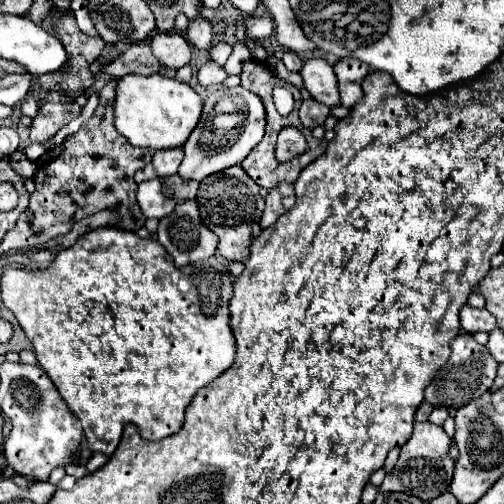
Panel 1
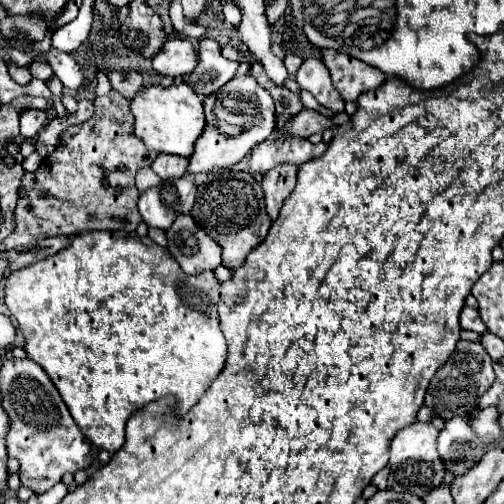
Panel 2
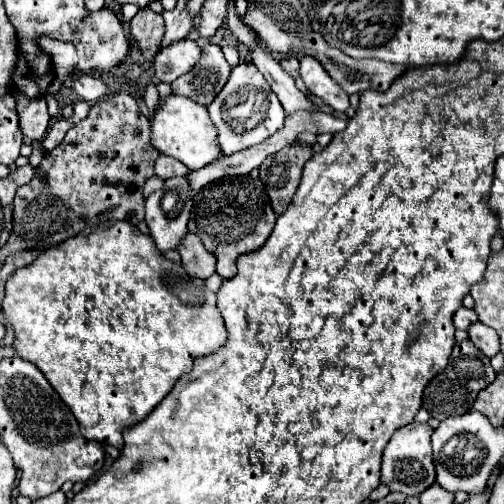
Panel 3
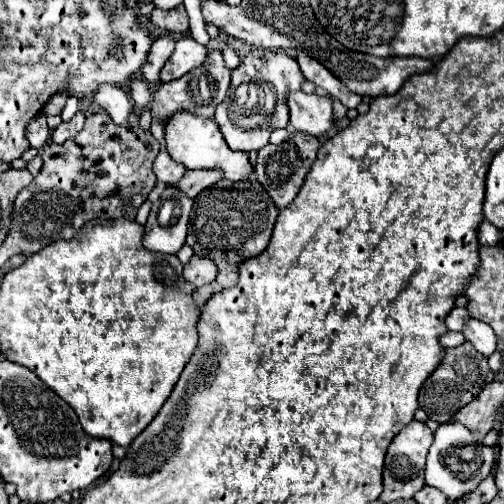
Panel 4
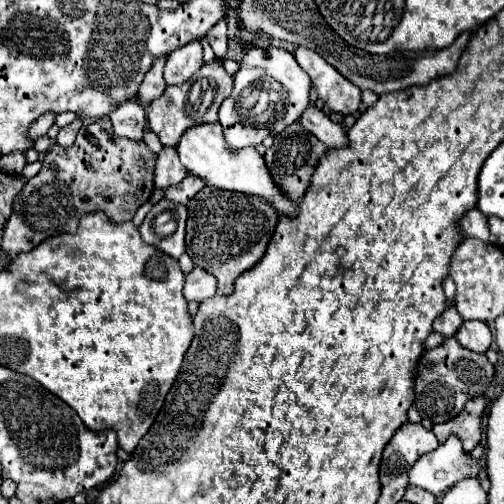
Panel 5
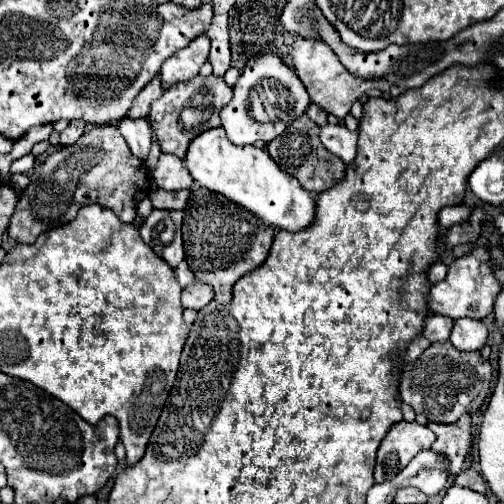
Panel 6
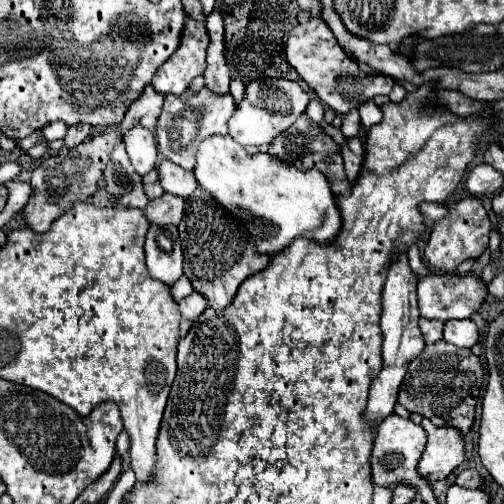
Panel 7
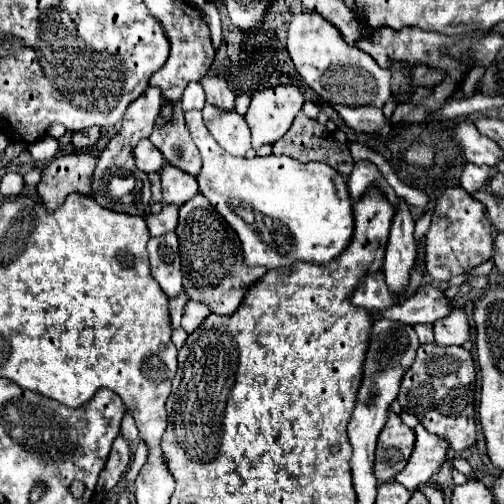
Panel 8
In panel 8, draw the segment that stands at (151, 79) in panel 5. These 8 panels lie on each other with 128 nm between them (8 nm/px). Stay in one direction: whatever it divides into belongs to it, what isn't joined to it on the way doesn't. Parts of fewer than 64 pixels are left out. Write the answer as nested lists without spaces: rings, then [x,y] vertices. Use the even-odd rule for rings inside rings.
[[[148,86],[146,92],[126,108],[120,132],[102,150],[100,160],[92,174],[92,194],[100,206],[110,208],[114,212],[122,212],[122,214],[134,214],[134,216],[144,214],[150,200],[150,180],[146,172],[140,172],[136,168],[136,160],[132,160],[132,152],[142,138],[150,136],[154,120],[160,112],[160,106],[162,106],[160,88]]]

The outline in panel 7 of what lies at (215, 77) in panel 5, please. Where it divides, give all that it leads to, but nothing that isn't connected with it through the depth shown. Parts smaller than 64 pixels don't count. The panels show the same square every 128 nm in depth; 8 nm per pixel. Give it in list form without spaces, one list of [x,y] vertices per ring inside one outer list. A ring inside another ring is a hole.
[[[202,88],[198,94],[194,94],[190,90],[186,90],[180,96],[166,94],[164,108],[162,108],[162,114],[160,114],[158,124],[156,124],[156,142],[158,142],[160,154],[186,170],[194,170],[196,144],[200,140],[196,130],[200,126],[200,120],[206,120],[206,122],[216,120],[216,134],[222,134],[222,130],[228,130],[228,120],[230,120],[234,110],[236,110],[236,102],[230,94],[222,96],[222,94],[214,94],[206,88]],[[204,100],[210,100],[210,102],[204,102]]]

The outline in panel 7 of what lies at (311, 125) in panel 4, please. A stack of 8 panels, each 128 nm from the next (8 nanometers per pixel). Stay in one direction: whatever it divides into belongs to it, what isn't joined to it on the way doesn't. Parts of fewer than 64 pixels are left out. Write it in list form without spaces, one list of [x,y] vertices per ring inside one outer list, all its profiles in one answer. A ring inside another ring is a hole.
[[[348,138],[348,142],[342,144],[342,158],[344,158],[344,168],[346,168],[346,176],[350,180],[350,184],[356,182],[360,168],[364,164],[364,144],[360,138]]]

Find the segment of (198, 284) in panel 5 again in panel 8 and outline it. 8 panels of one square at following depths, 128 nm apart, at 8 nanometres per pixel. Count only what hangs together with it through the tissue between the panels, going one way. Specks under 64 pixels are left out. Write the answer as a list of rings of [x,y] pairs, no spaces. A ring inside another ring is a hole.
[[[188,300],[188,302],[186,302],[186,306],[184,306],[182,328],[184,328],[188,334],[192,334],[192,332],[194,332],[194,330],[204,322],[204,318],[206,318],[208,314],[210,314],[210,310],[208,310],[204,304]]]

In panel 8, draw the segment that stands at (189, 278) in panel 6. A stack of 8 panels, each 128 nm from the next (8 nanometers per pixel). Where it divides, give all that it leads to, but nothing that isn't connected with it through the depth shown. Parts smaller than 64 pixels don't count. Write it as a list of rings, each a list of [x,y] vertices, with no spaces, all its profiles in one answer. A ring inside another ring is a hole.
[[[182,292],[180,296],[176,296],[176,298],[172,298],[170,300],[170,320],[172,320],[172,328],[178,328],[180,326],[180,316],[182,316],[182,308],[184,308],[184,304],[188,302],[188,298],[186,298],[186,294]]]

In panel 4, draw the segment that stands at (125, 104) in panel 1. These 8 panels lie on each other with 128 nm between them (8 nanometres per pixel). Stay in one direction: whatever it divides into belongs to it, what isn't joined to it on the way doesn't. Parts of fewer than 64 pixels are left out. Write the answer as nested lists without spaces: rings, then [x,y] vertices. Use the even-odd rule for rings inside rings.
[[[178,112],[164,126],[164,136],[166,136],[168,154],[176,162],[184,164],[188,170],[222,170],[224,178],[228,178],[232,182],[250,180],[250,176],[254,174],[254,166],[252,166],[248,154],[230,150],[220,128],[218,128],[218,124],[210,118],[194,116],[188,112]]]

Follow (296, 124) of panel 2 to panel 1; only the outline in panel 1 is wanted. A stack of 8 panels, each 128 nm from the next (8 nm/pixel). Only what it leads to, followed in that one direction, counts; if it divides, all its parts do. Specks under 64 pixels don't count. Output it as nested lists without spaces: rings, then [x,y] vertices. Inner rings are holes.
[[[312,98],[304,100],[300,106],[300,122],[308,130],[314,130],[316,126],[324,126],[324,120],[328,114],[330,114],[330,108],[326,108],[324,104],[318,104]]]

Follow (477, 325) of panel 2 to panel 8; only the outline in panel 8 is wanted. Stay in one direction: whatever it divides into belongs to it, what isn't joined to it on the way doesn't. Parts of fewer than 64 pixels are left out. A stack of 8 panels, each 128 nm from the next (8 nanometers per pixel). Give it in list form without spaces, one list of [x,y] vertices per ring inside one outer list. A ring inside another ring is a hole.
[[[416,324],[414,326],[416,334],[418,334],[418,340],[420,344],[428,344],[428,342],[434,342],[434,334],[432,334],[432,324]]]

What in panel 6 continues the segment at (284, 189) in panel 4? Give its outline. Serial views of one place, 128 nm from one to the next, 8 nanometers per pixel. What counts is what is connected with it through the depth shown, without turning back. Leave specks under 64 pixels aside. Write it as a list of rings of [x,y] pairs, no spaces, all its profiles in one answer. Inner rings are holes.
[[[306,114],[298,116],[284,134],[268,144],[268,154],[276,164],[280,164],[280,168],[284,168],[288,174],[294,174],[306,190],[314,190],[316,194],[332,188],[346,174],[344,162],[324,148],[320,142],[320,128]]]

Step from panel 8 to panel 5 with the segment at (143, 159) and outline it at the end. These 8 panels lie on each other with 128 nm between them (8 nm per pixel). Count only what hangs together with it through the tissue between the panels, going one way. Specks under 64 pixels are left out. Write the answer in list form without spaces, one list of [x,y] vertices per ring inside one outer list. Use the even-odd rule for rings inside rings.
[[[130,100],[118,106],[114,112],[110,112],[110,120],[118,136],[130,140],[142,140],[146,130],[146,112],[136,100]]]

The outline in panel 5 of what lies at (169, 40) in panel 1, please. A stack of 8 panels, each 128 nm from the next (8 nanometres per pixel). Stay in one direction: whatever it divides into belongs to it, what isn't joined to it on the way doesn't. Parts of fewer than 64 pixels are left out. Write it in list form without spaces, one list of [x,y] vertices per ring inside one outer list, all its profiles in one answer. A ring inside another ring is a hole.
[[[198,40],[190,42],[168,54],[164,66],[164,80],[170,86],[184,84],[184,80],[188,80],[196,70],[200,70],[202,64],[202,44]]]

